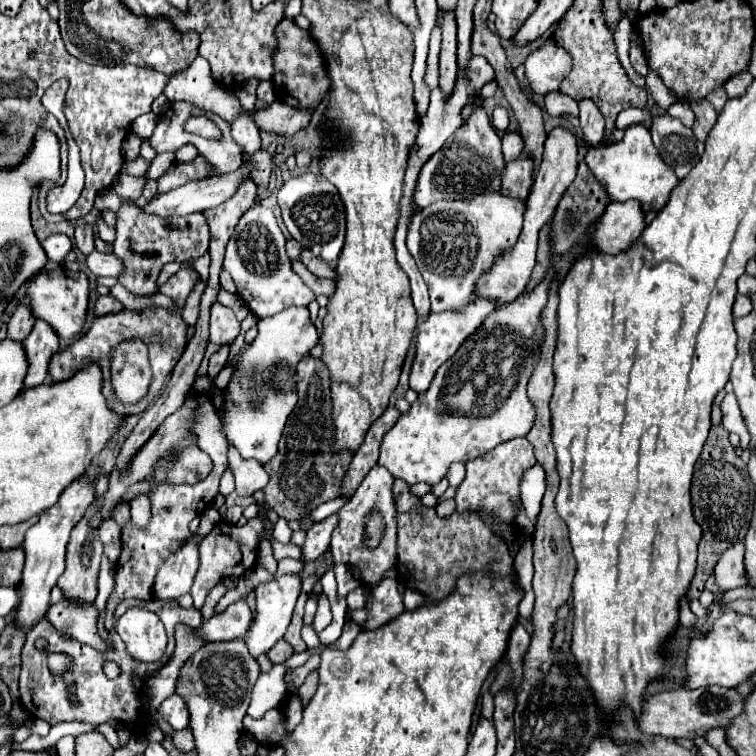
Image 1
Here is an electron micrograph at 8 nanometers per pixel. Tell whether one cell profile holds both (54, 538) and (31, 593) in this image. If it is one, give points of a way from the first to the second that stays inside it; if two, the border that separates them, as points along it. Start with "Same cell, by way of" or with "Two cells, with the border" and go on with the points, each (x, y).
Same cell, by way of (44, 566)

